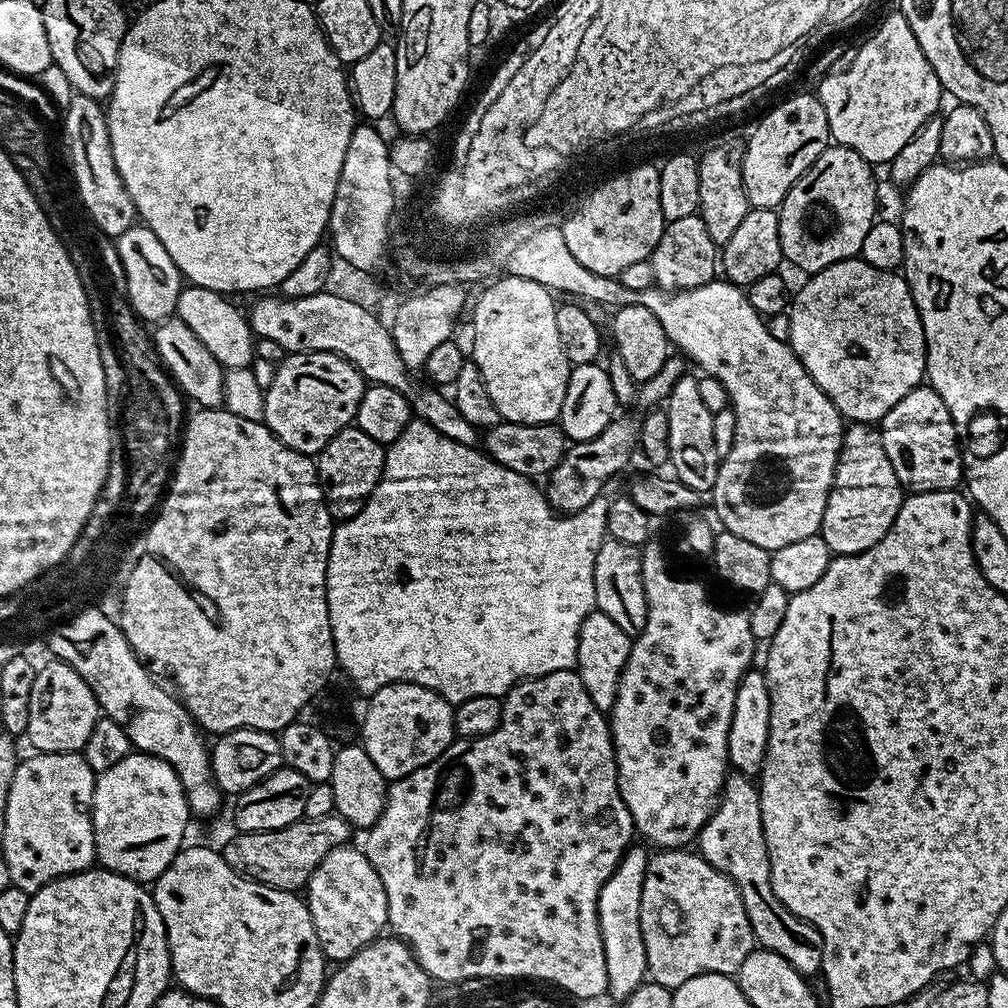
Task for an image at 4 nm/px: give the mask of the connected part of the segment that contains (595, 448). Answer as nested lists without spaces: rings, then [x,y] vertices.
[[[620,414],[610,422],[610,426],[606,426],[606,430],[602,430],[602,434],[598,434],[598,438],[575,441],[546,477],[548,505],[561,514],[580,512],[590,506],[590,502],[605,491],[604,483],[608,476],[618,475],[627,466],[632,451],[637,451],[639,431],[640,420],[637,417]]]

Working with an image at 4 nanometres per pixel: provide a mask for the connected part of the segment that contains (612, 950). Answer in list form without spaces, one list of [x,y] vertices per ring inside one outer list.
[[[629,847],[620,865],[614,874],[602,886],[598,894],[598,926],[602,934],[602,946],[606,954],[606,978],[608,979],[609,997],[613,996],[617,1002],[627,1000],[634,990],[638,990],[640,984],[645,983],[648,976],[648,963],[646,962],[646,946],[642,942],[642,930],[640,929],[640,911],[642,910],[642,882],[646,878],[646,866],[648,865],[649,849]]]

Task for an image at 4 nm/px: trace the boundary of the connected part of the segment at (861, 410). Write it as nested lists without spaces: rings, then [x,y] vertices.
[[[859,258],[843,260],[837,264],[832,264],[828,268],[823,268],[821,272],[809,275],[805,280],[808,281],[801,286],[800,293],[797,296],[795,293],[794,299],[790,304],[790,315],[792,317],[790,322],[790,343],[792,351],[800,359],[802,366],[810,374],[810,378],[831,398],[836,409],[840,411],[841,416],[849,421],[862,424],[872,424],[873,422],[880,421],[890,409],[898,406],[898,402],[902,402],[902,398],[906,398],[906,394],[910,394],[910,390],[921,387],[928,367],[922,322],[920,321],[920,315],[916,309],[912,292],[908,289],[907,280],[904,279],[903,275],[896,272],[878,270],[874,266],[870,266],[865,260]]]

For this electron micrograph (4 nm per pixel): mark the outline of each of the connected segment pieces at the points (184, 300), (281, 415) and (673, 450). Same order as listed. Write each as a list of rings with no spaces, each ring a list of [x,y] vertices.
[[[184,286],[180,289],[180,297],[176,303],[175,315],[180,317],[194,334],[198,334],[202,346],[214,354],[214,358],[225,370],[229,368],[246,368],[254,359],[254,337],[252,328],[248,325],[247,315],[239,312],[231,304],[227,295],[215,292],[209,288]]]
[[[293,352],[285,355],[280,361],[274,380],[264,394],[263,423],[268,425],[276,437],[286,445],[304,453],[305,456],[315,457],[344,428],[349,427],[356,419],[356,408],[362,402],[366,389],[363,374],[349,362],[333,352]]]
[[[686,374],[674,382],[666,401],[666,411],[670,418],[670,468],[673,468],[675,479],[682,481],[690,490],[701,494],[711,493],[718,478],[722,457],[714,446],[713,412],[706,410],[702,394],[698,391],[698,379],[695,375]]]

